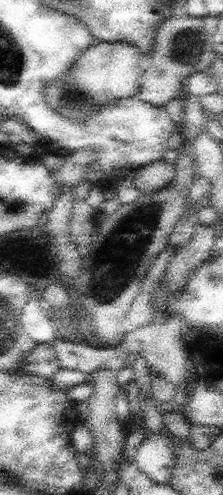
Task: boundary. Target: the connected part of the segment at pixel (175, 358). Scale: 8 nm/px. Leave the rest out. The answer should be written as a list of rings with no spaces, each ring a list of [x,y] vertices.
[[[156,309],[152,322],[135,331],[128,329],[127,334],[123,337],[123,342],[119,346],[100,347],[83,340],[77,342],[64,340],[60,336],[56,336],[52,344],[56,349],[61,368],[79,370],[86,374],[91,374],[91,372],[101,368],[110,369],[118,373],[122,368],[132,366],[135,360],[141,356],[146,359],[148,366],[156,366],[164,374],[165,378],[174,384],[177,391],[173,401],[179,407],[185,407],[192,396],[189,396],[189,392],[185,388],[185,380],[190,372],[188,370],[190,352],[188,352],[189,345],[184,341],[184,335],[192,329],[193,326],[184,317],[169,315],[162,309]]]

